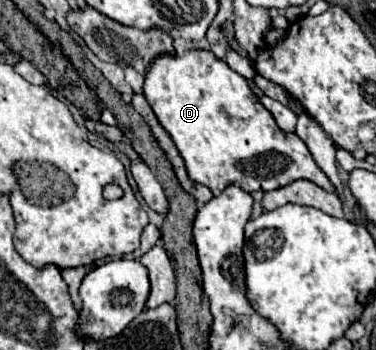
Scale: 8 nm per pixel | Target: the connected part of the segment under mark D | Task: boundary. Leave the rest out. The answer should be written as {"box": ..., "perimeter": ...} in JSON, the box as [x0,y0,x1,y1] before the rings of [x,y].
{"box":[143,49,335,193],"perimeter":[[[191,49],[185,55],[171,55],[171,53],[157,55],[145,73],[143,95],[149,101],[159,123],[175,141],[181,157],[185,159],[189,177],[209,187],[212,192],[222,192],[229,183],[235,183],[249,193],[259,189],[273,191],[293,181],[307,179],[323,187],[325,191],[335,193],[331,179],[313,161],[307,145],[295,133],[281,131],[273,115],[261,105],[259,97],[251,91],[247,79],[241,77],[237,71],[233,71],[225,61],[217,59],[211,51]]]}

